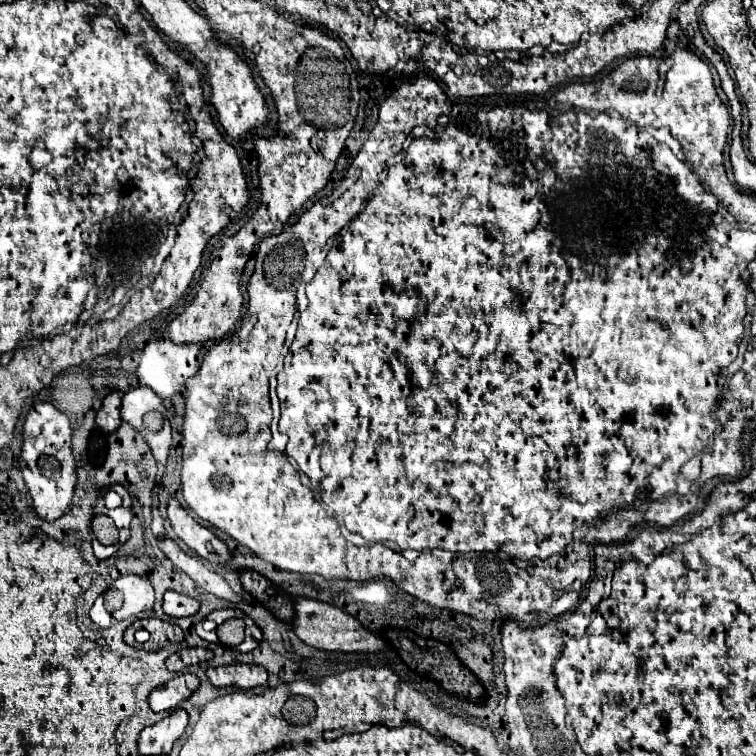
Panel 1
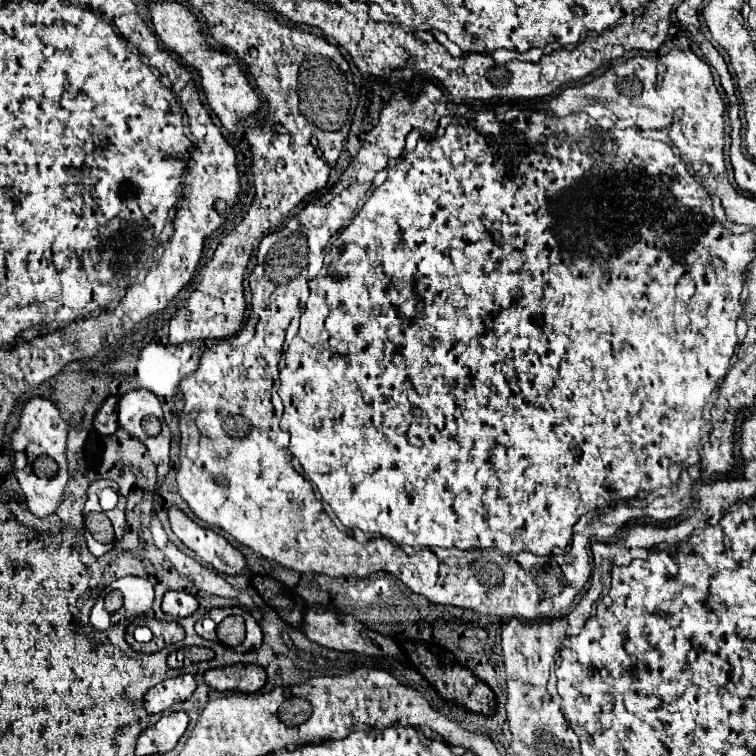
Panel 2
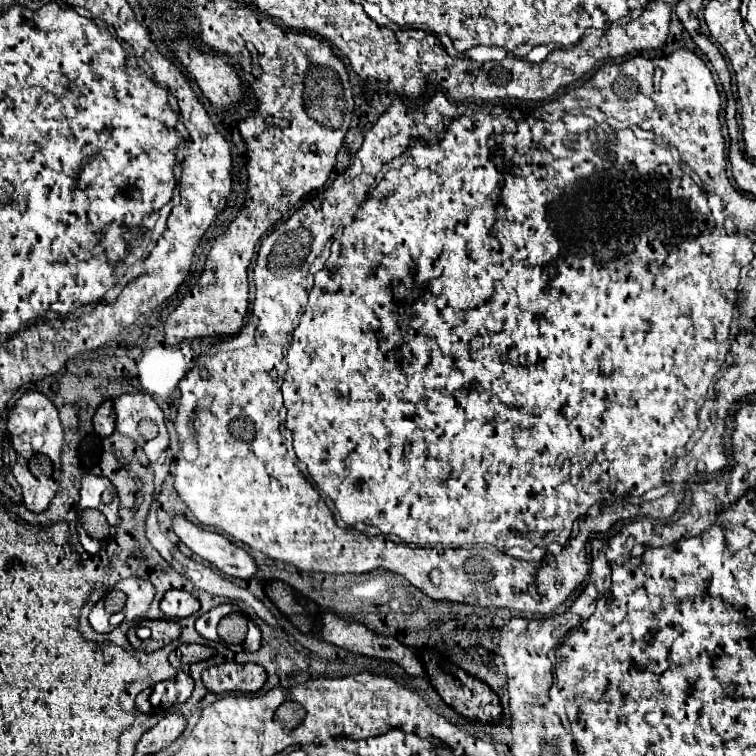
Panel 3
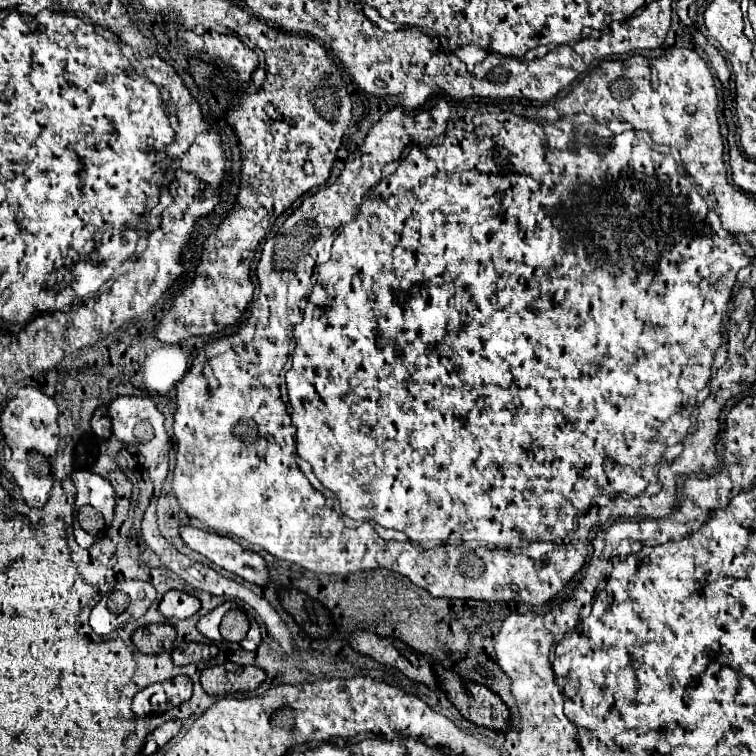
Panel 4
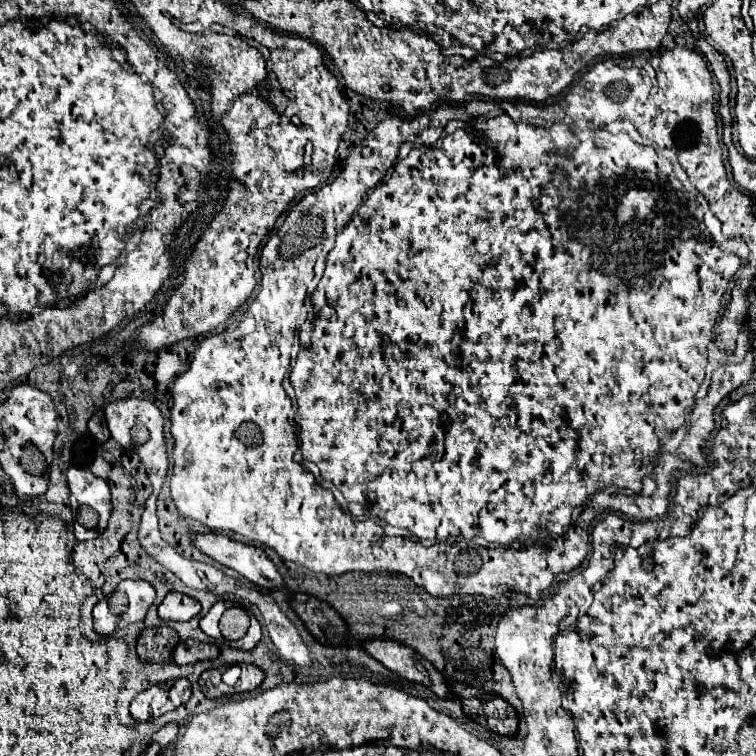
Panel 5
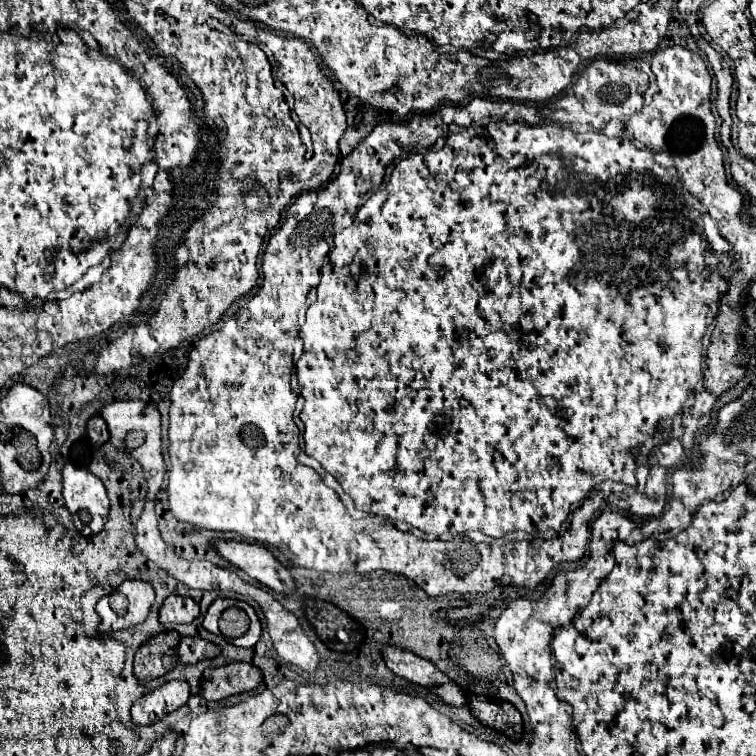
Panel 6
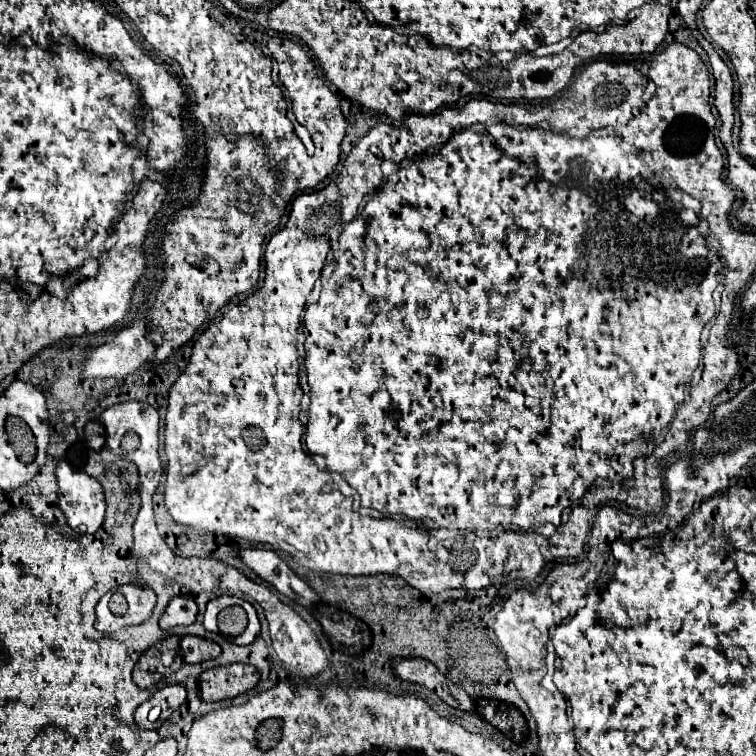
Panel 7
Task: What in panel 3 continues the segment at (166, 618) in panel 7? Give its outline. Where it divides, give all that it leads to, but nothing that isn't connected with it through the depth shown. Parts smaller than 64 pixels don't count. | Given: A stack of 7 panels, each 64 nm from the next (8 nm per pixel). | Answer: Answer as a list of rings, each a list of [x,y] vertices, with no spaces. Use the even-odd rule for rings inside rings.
[[[168,590],[160,602],[160,610],[172,620],[180,620],[196,614],[200,610],[200,602],[184,590]]]

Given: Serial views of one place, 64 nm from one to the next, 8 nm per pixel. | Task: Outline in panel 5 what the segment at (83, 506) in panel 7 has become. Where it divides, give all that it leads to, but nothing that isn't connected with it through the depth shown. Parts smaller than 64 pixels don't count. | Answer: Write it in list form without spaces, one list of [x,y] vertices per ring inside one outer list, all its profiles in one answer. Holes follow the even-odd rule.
[[[68,468],[66,472],[66,482],[70,490],[70,508],[76,512],[80,506],[90,506],[98,512],[98,532],[102,532],[108,524],[110,518],[110,490],[108,484],[94,476],[90,470],[82,468]]]

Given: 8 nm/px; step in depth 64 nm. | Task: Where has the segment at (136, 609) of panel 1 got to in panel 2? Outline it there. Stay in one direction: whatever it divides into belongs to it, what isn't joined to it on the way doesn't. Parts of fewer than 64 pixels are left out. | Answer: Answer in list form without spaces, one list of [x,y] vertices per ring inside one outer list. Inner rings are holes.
[[[126,576],[126,578],[112,582],[112,588],[120,590],[124,596],[124,606],[120,610],[124,618],[140,616],[150,610],[152,600],[154,600],[154,588],[146,578]]]

